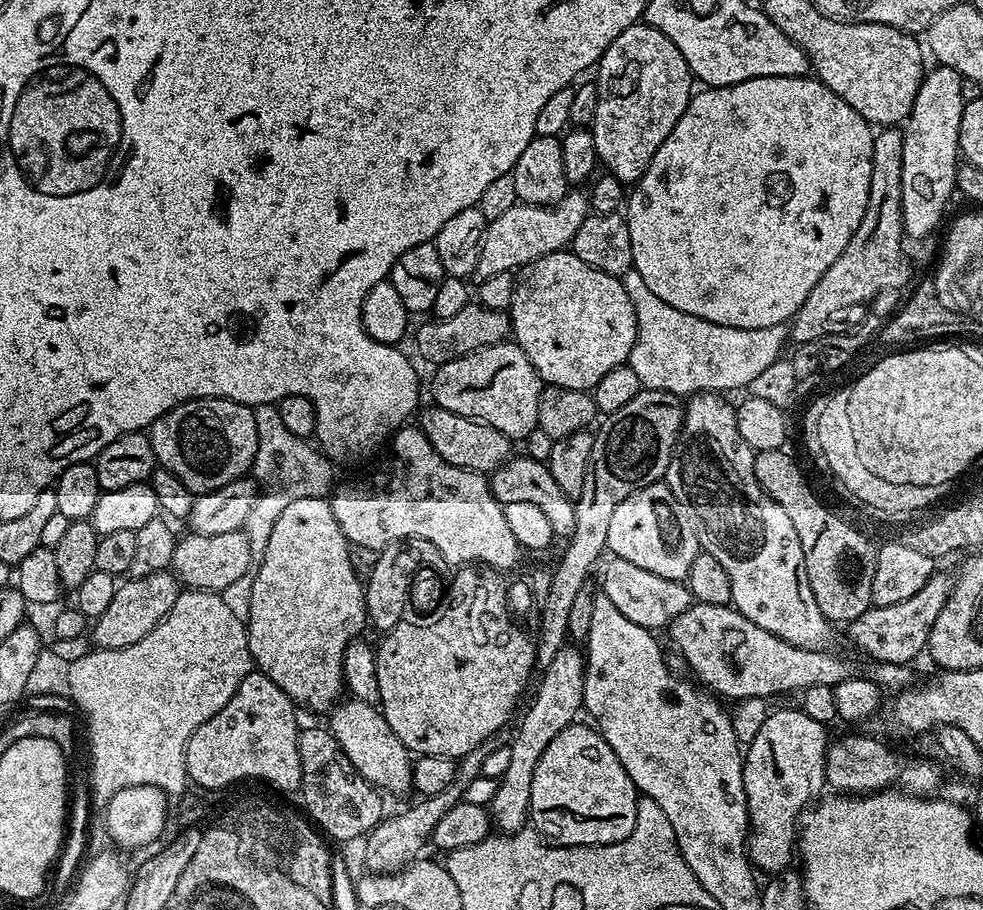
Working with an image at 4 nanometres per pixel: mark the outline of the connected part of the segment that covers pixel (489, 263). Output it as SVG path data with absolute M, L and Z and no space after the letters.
M580 190L569 191L568 195L551 206L522 204L517 202L498 218L487 221L474 273L477 281L494 274L515 273L524 265L542 258L546 254L565 251L571 245L578 226L590 215L589 197Z

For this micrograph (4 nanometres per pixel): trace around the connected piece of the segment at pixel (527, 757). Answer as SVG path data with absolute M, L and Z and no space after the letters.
M565 644L554 656L554 660L542 673L536 696L522 718L520 729L514 732L509 743L510 764L497 783L497 790L490 803L490 815L497 829L506 834L520 831L527 823L531 804L530 785L533 782L534 769L546 747L562 730L571 725L581 713L584 703L585 655L574 644Z

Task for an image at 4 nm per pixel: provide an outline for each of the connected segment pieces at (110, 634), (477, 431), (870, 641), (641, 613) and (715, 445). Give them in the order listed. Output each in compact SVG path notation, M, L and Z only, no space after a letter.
M168 570L125 579L117 587L110 606L106 606L106 610L102 610L102 614L95 617L90 628L91 643L97 649L125 648L146 638L146 634L150 634L150 630L154 630L154 626L158 626L160 619L172 609L181 591L175 575Z
M439 406L431 407L424 413L423 411L419 413L421 416L418 426L422 434L426 434L430 446L434 446L434 450L438 450L440 457L450 462L450 466L468 468L471 472L481 474L491 474L513 455L513 441L498 430L494 430L494 426L484 424L481 420L471 420L462 414L454 414Z
M937 570L932 573L932 577L918 590L918 594L913 594L911 598L906 598L906 602L894 602L894 606L873 606L867 608L862 615L855 617L847 625L848 636L852 639L852 644L860 652L865 652L869 661L880 661L882 663L898 663L911 665L915 656L919 652L923 653L928 646L930 630L934 622L938 620L938 614L942 612L942 606L946 604L952 593L954 576L943 570Z
M626 558L609 559L604 568L604 588L602 595L614 602L616 609L626 614L630 622L638 622L638 626L649 630L667 629L678 614L691 608L694 601L687 583L678 580L667 580L658 574L650 574L650 570L642 570L642 566L634 566L634 562L626 562Z
M698 392L687 397L679 439L669 460L668 489L692 519L701 549L718 558L726 574L730 574L731 607L750 618L754 626L762 626L762 630L794 646L810 651L831 649L834 624L824 617L822 610L818 610L818 602L814 602L814 590L810 590L810 578L806 578L802 542L798 542L794 522L790 522L786 510L782 510L782 506L762 490L754 474L756 453L744 441L742 434L738 434L735 407L724 400L727 399L723 395L714 392Z

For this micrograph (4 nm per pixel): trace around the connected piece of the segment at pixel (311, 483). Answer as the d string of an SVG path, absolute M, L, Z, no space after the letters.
M255 405L254 426L258 426L258 450L250 472L263 487L264 484L268 487L268 492L259 493L242 531L250 542L250 554L253 558L259 558L266 554L266 542L270 542L270 530L274 522L278 522L278 514L282 514L290 502L298 498L325 498L333 491L334 464L305 437L290 434L290 429L282 422L282 414L277 405Z

